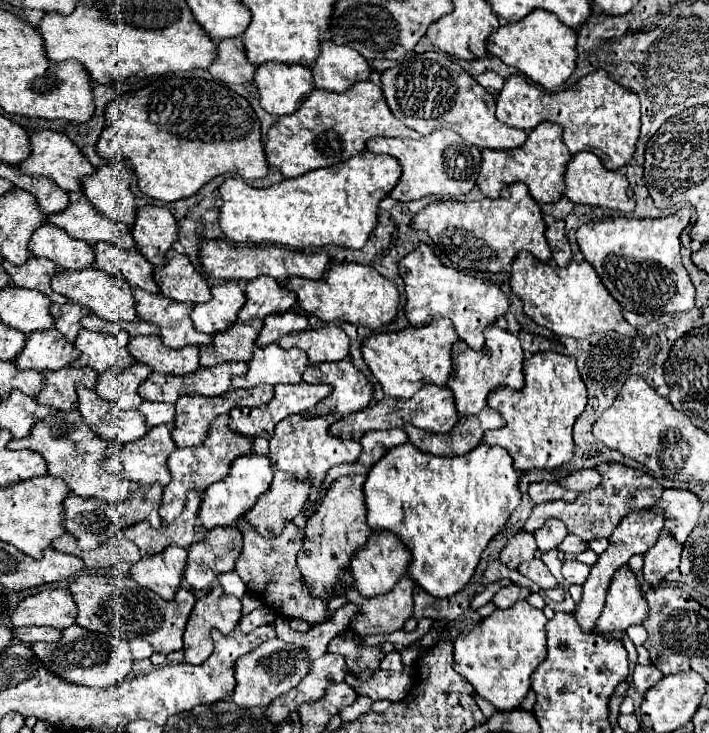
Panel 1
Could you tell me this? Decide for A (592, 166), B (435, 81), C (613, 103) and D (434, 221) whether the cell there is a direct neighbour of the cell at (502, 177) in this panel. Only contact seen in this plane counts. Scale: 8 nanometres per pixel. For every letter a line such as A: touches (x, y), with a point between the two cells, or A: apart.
A: touches (563, 174)
B: touches (509, 148)
C: touches (561, 133)
D: touches (510, 184)

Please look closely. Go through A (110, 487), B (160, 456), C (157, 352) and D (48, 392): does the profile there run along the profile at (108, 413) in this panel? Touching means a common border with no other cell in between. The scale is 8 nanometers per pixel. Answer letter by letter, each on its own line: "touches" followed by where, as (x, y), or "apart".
A: touches (88, 426)
B: touches (135, 440)
C: apart
D: touches (77, 395)

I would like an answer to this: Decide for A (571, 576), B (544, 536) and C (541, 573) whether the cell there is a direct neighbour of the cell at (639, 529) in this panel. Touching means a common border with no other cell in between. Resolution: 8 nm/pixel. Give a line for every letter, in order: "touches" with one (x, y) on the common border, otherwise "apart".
A: touches (588, 576)
B: apart
C: apart

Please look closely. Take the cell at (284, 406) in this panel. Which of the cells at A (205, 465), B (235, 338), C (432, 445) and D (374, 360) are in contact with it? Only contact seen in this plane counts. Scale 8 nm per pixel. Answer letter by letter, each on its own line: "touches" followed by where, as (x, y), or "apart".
A: touches (236, 430)
B: apart
C: apart
D: apart

